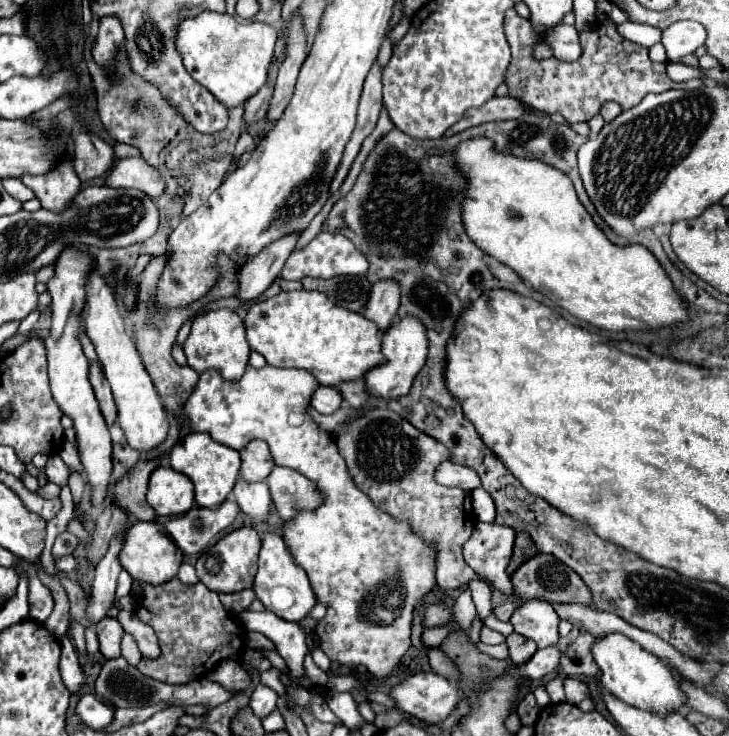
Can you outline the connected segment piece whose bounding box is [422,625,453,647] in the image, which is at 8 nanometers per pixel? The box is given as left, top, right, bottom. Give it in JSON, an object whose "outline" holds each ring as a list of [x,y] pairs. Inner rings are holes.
{"outline":[[[449,625],[448,628],[449,629],[425,629],[423,634],[422,634],[422,641],[425,645],[427,645],[428,647],[437,647],[442,643],[442,640],[444,638],[446,638],[447,635],[447,631],[449,631],[453,626]]]}

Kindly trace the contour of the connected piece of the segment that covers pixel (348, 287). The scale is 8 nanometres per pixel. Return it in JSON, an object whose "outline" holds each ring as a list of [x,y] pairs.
{"outline":[[[342,275],[342,277],[332,277],[332,279],[302,279],[304,289],[308,291],[322,291],[326,293],[336,305],[356,311],[356,313],[364,313],[366,309],[366,301],[370,299],[370,289],[372,283],[366,277],[358,277],[358,275]]]}

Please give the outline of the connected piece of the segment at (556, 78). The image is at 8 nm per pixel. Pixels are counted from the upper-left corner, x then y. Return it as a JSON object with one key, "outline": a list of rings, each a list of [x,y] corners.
{"outline":[[[514,9],[506,11],[504,31],[512,47],[512,61],[504,75],[508,95],[536,111],[548,115],[560,113],[568,123],[590,121],[594,115],[598,115],[600,105],[604,105],[606,101],[616,101],[626,111],[636,107],[648,93],[664,93],[670,89],[696,89],[702,85],[700,79],[692,79],[686,83],[670,81],[664,71],[664,63],[652,63],[648,59],[648,49],[620,37],[616,31],[616,23],[612,21],[608,21],[606,25],[598,25],[598,33],[596,29],[580,33],[584,53],[574,63],[564,63],[558,59],[536,61],[532,57],[534,35],[530,33],[530,21],[518,17]]]}

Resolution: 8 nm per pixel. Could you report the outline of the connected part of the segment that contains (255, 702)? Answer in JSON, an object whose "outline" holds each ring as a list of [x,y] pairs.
{"outline":[[[258,685],[250,697],[250,707],[254,709],[254,713],[258,717],[264,717],[268,715],[270,711],[276,709],[276,703],[278,703],[278,695],[274,691],[270,691],[266,685]]]}

